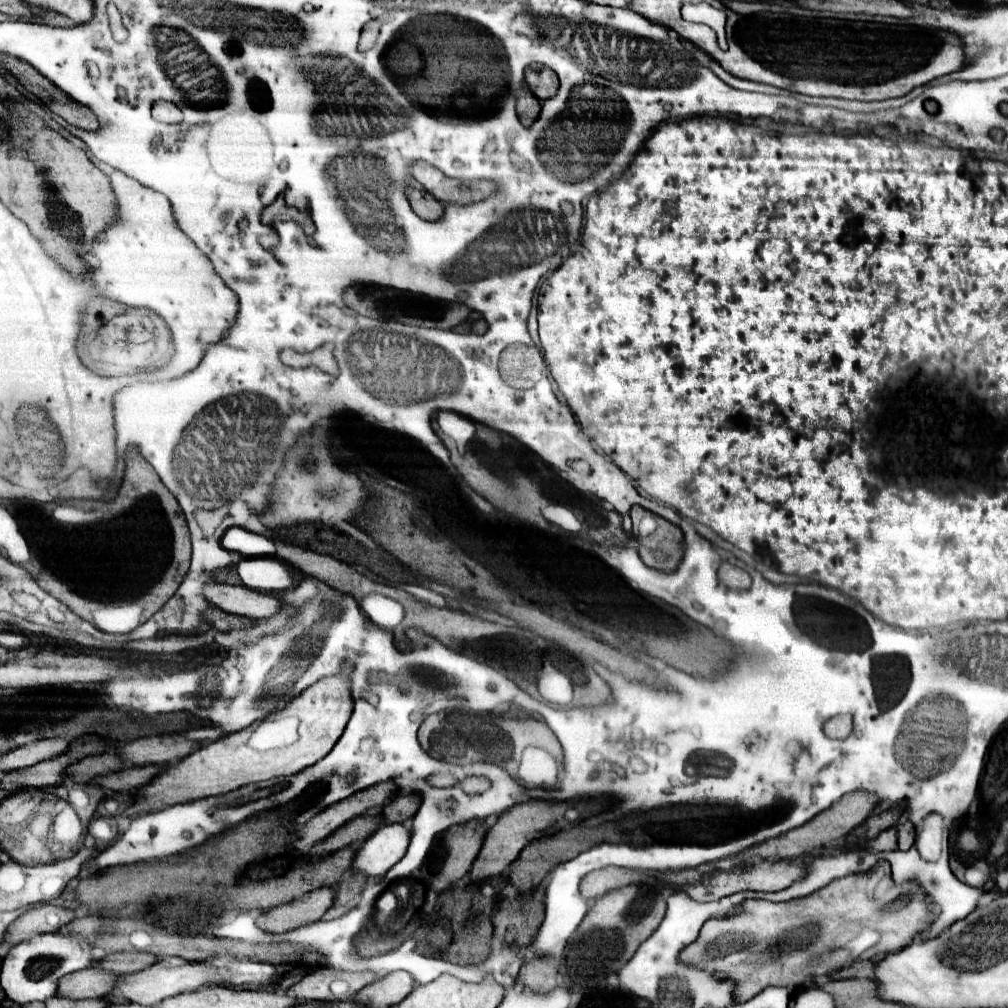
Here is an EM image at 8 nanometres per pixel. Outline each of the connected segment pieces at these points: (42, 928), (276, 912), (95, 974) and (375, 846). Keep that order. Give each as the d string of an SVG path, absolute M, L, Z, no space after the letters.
M56 905L34 907L30 911L26 911L24 915L20 915L12 925L8 925L4 943L8 943L8 947L14 947L14 945L30 939L32 935L36 937L38 933L56 931L64 923L70 923L76 915L78 913L74 909L62 909Z
M330 887L306 893L298 901L274 907L256 919L256 925L266 933L288 933L290 929L306 927L322 919L322 915L332 907L334 891Z
M90 967L78 973L70 973L70 977L62 977L58 983L58 997L66 999L100 999L108 995L120 975Z
M384 825L376 833L372 833L358 849L352 861L352 869L366 877L382 877L392 865L396 865L404 857L408 841L410 829L406 825Z

